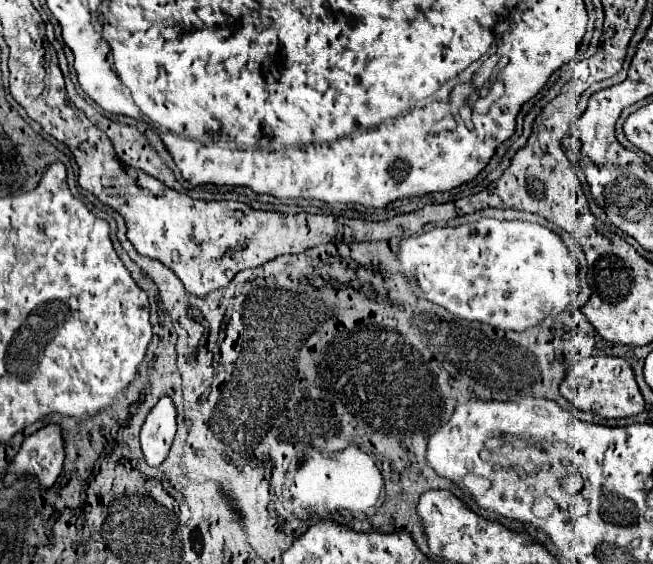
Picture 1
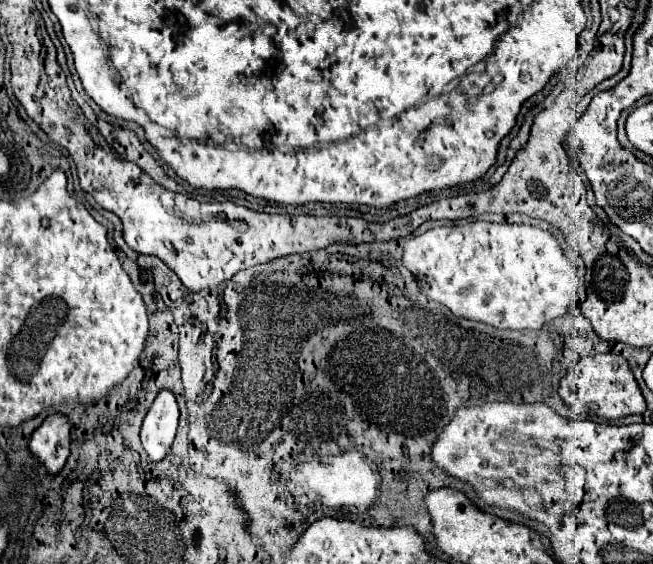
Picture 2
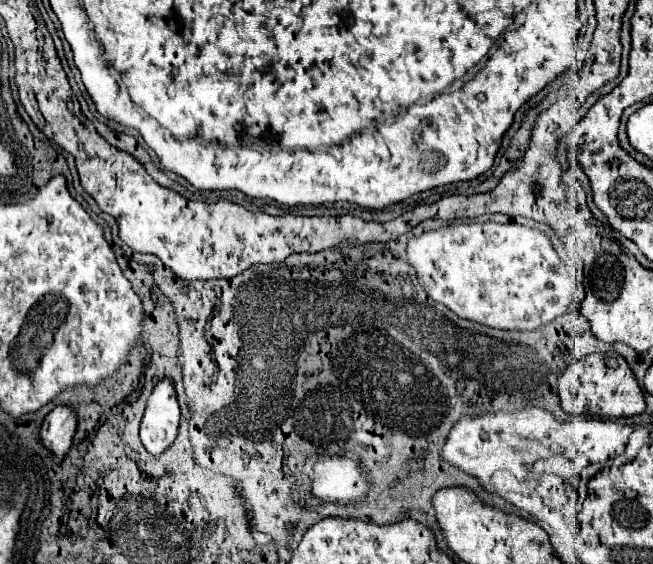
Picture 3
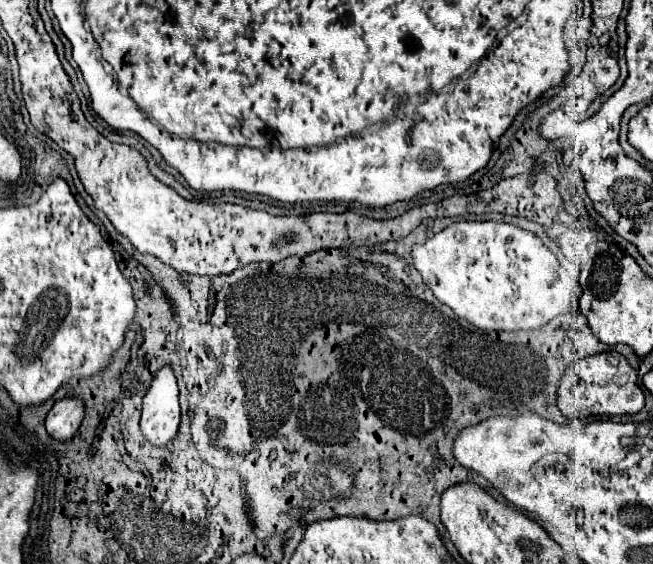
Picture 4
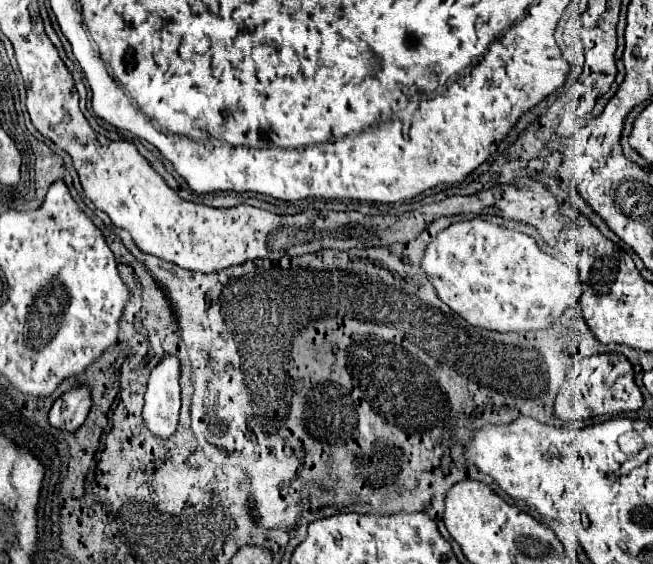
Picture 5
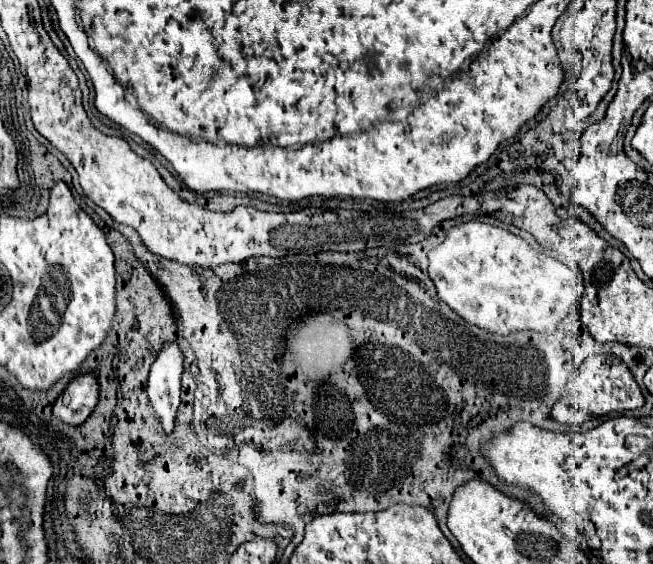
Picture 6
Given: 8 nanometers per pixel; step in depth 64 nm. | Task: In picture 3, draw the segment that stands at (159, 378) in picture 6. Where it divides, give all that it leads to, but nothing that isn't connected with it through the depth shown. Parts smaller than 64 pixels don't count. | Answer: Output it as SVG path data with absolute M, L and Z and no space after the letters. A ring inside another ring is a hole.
M170 380L156 384L140 424L140 440L152 456L164 454L164 450L174 442L178 432L180 408L176 402L176 392Z

